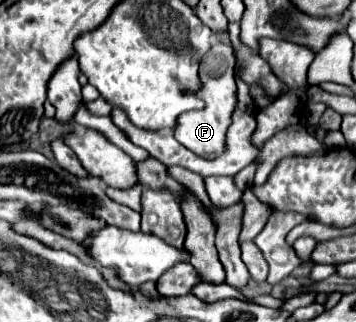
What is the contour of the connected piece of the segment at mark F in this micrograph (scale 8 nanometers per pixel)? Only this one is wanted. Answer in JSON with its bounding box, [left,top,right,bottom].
[173,43,237,159]

